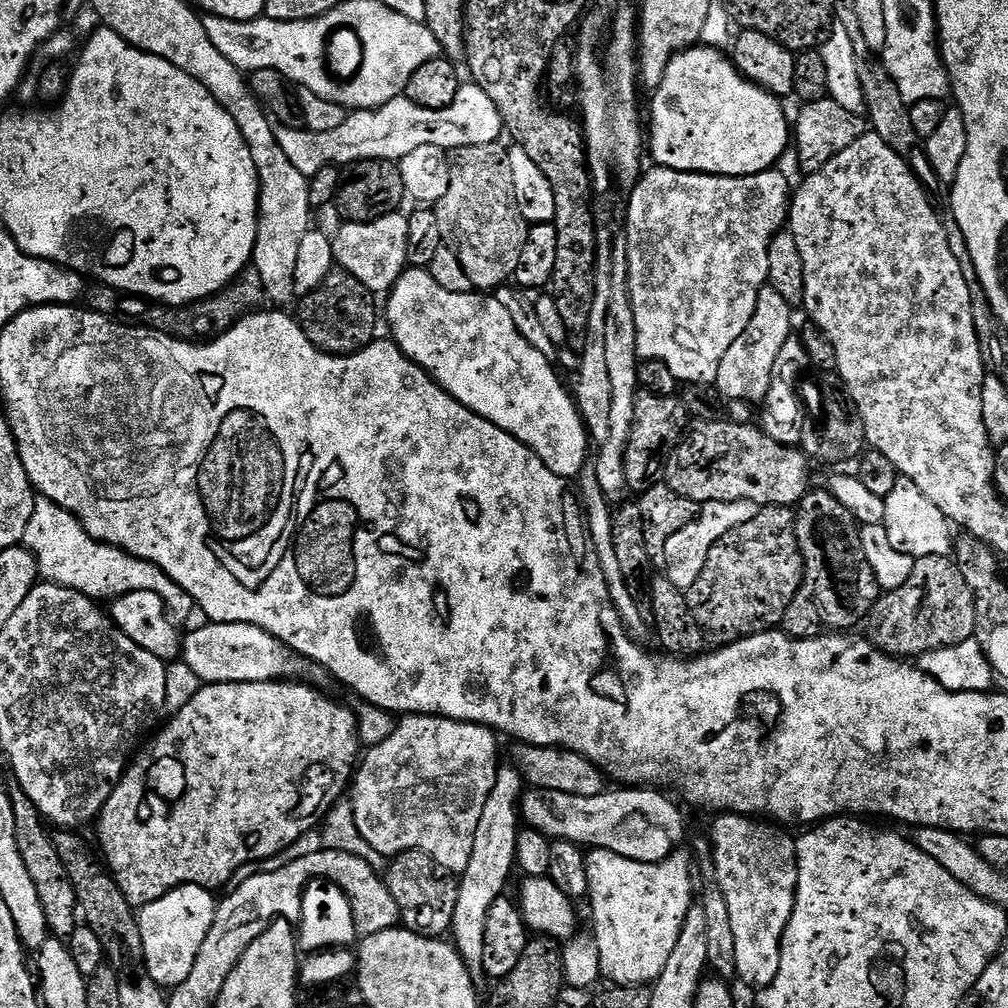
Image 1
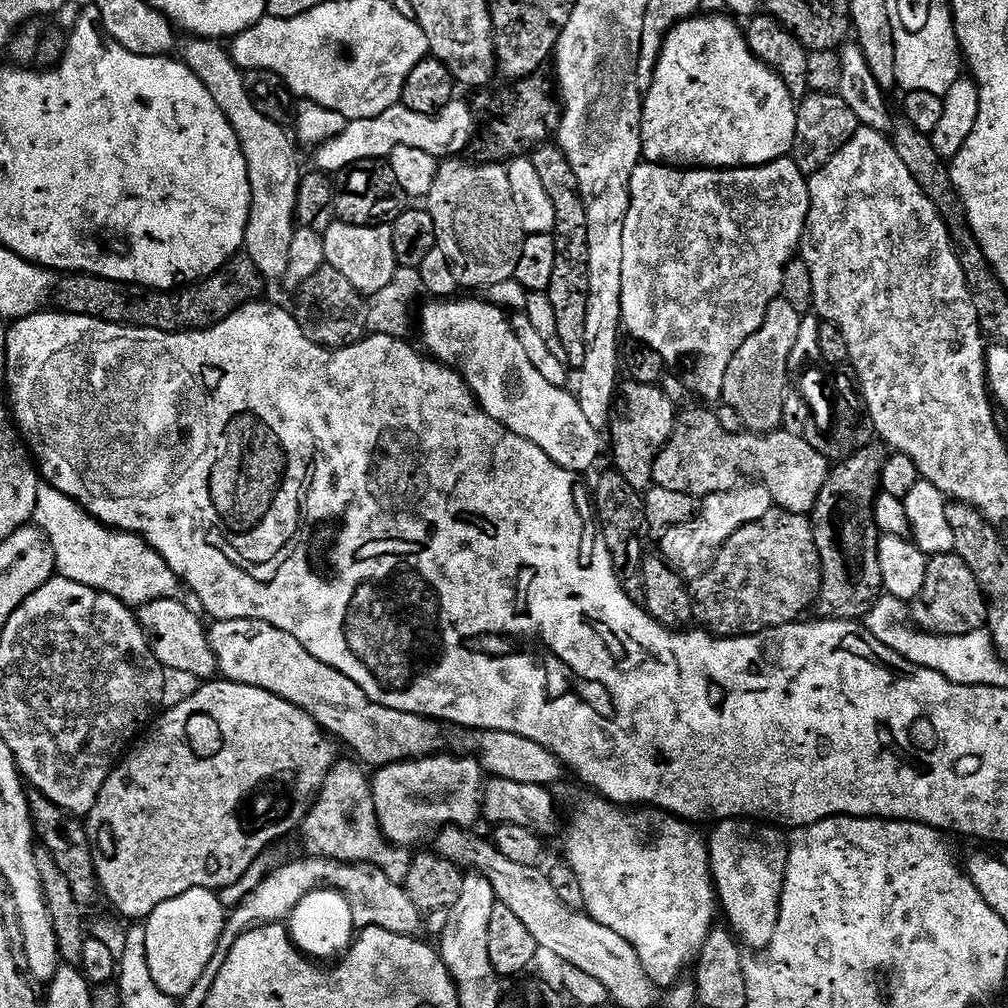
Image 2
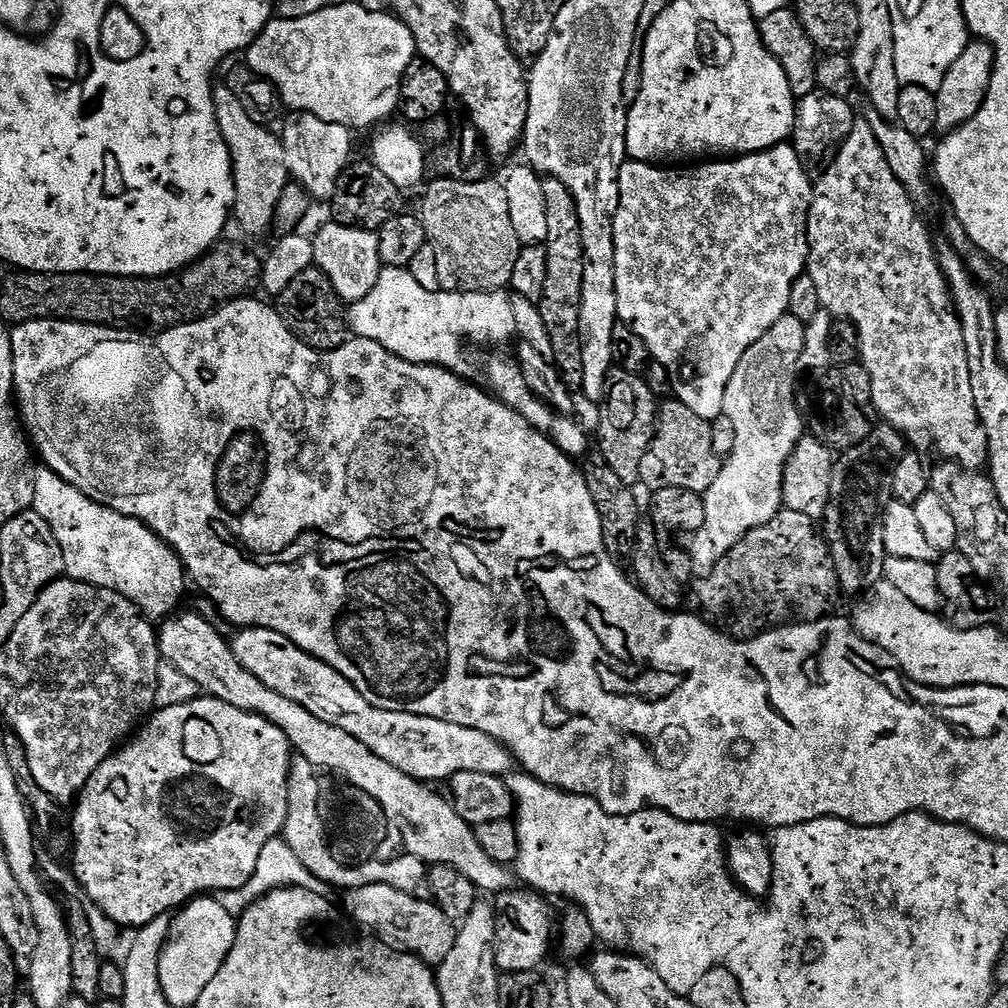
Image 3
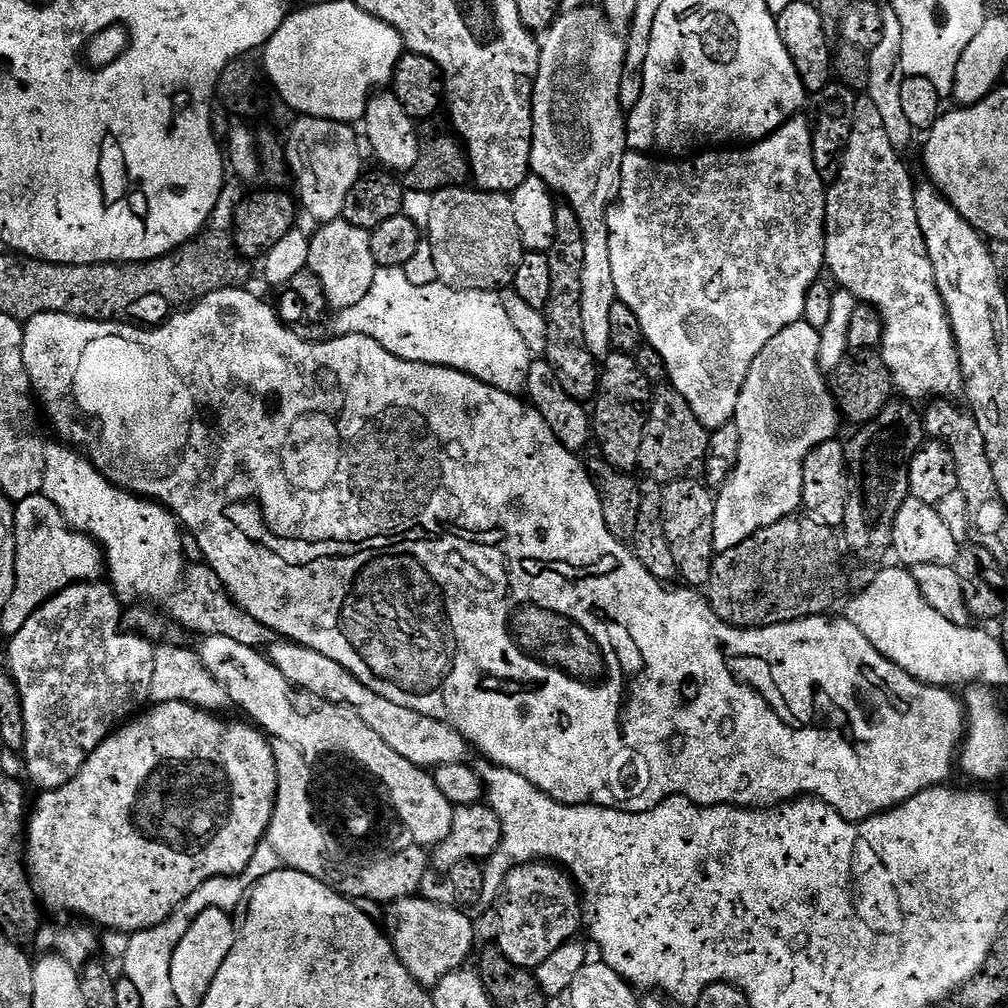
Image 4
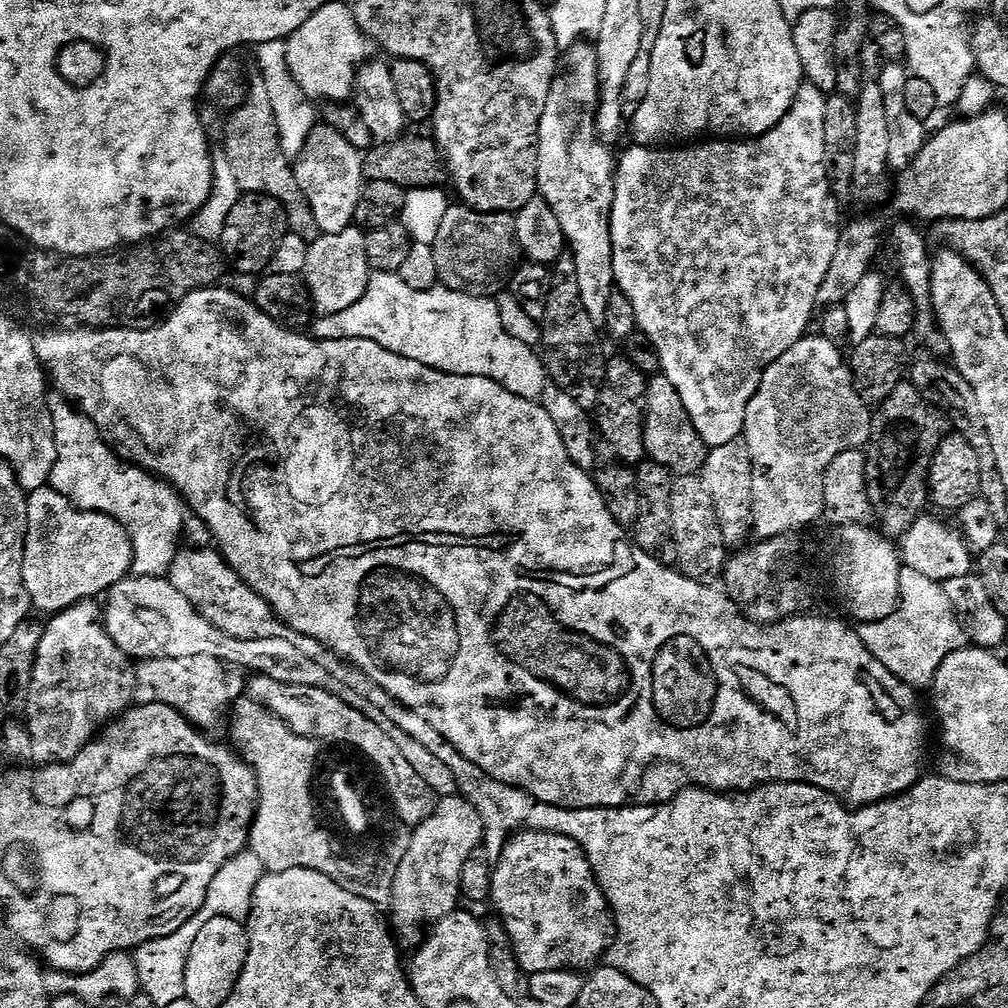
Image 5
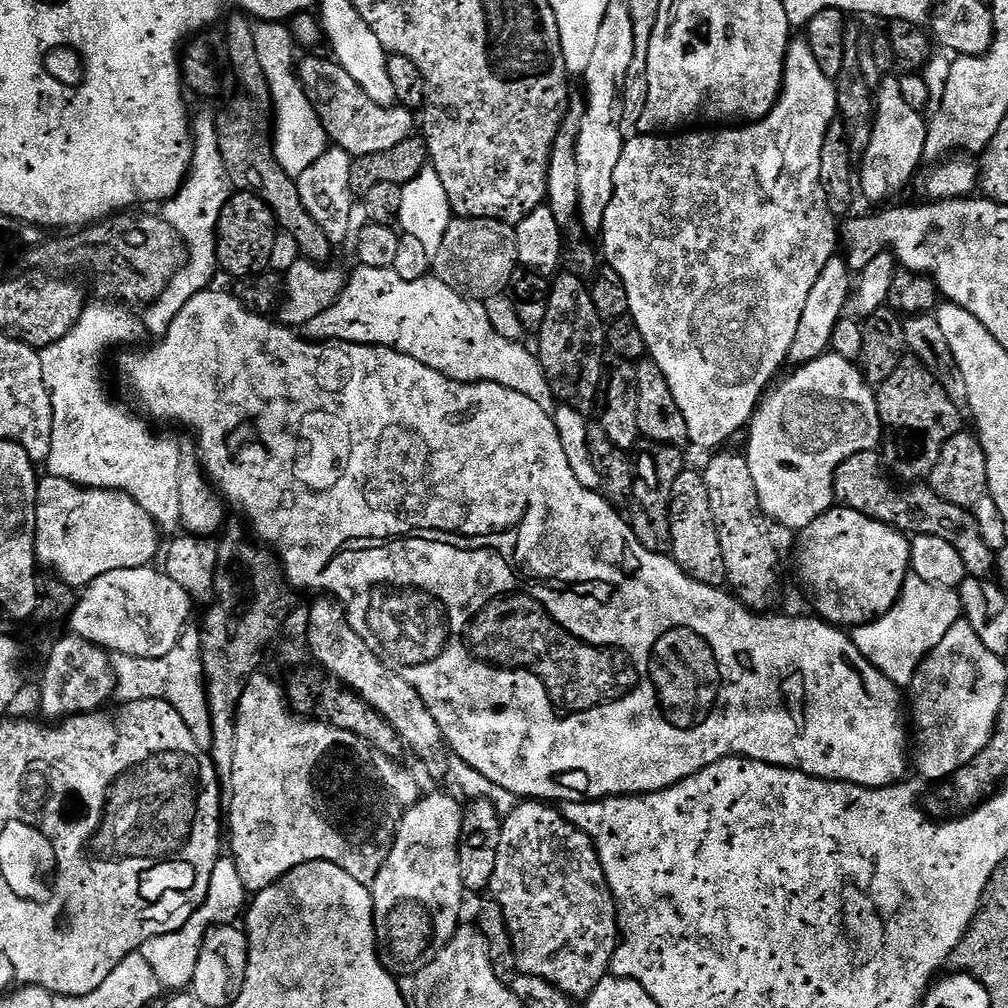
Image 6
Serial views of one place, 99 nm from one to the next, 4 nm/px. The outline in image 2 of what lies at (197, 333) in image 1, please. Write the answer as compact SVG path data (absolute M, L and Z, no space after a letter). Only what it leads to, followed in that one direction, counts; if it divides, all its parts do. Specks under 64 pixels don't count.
M237 254L220 271L198 284L190 284L171 292L157 292L150 288L139 288L119 284L101 276L68 274L54 289L55 307L72 316L89 316L111 324L153 328L159 332L179 332L184 329L203 330L222 322L242 306L257 303L264 292L266 281L246 254Z

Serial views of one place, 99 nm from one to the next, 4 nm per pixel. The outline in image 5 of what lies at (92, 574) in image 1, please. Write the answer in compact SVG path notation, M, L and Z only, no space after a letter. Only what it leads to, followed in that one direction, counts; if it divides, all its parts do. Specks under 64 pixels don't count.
M59 394L49 395L54 426L56 461L50 486L84 512L101 512L114 518L132 539L132 572L137 576L167 577L178 551L186 505L167 480L125 462L107 444L100 429L75 404Z

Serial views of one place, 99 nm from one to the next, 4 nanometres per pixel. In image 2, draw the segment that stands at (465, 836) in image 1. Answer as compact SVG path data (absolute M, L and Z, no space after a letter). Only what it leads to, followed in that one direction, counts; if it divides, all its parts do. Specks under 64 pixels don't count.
M429 754L414 760L401 760L398 764L386 764L375 769L376 777L373 775L370 780L372 798L380 828L389 844L413 846L412 844L422 843L428 835L431 837L441 828L455 826L471 829L472 823L476 819L478 821L481 819L486 773L481 768L479 760L468 754L463 754L464 756L440 755Z

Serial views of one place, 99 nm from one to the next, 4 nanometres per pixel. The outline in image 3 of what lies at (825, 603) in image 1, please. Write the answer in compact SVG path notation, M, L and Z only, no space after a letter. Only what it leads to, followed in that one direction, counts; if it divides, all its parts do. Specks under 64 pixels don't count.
M880 422L867 438L847 449L841 455L844 457L835 461L832 473L832 498L835 503L831 505L827 517L826 539L845 593L867 593L885 579L884 562L889 557L886 513L894 499L894 470L905 451L904 433L887 422Z

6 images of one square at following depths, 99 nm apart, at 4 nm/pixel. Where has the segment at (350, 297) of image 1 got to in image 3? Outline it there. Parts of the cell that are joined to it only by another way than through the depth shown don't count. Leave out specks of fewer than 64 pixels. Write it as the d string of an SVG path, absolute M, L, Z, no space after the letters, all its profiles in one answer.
M313 266L302 270L302 274L298 274L298 278L294 278L294 282L290 282L290 286L282 293L282 300L285 308L283 311L292 331L313 348L326 353L348 343L349 305L339 296L331 278L320 268Z

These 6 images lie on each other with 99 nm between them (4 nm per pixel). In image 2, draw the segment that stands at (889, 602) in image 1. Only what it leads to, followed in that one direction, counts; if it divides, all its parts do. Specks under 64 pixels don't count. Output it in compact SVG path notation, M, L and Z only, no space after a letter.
M955 554L933 555L928 561L928 577L924 583L922 601L924 605L920 608L920 620L923 631L935 632L938 636L961 636L971 632L979 632L985 627L990 616L990 604L986 599L980 583L976 581L976 575L966 566L966 562Z

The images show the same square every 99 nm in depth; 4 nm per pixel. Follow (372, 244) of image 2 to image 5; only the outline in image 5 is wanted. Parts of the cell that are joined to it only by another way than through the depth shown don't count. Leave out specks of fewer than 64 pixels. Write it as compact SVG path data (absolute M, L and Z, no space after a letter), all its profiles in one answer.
M352 225L336 234L321 233L318 239L309 243L302 276L308 286L313 313L317 317L341 313L347 307L354 306L366 292L372 275L366 257L366 236L363 229Z

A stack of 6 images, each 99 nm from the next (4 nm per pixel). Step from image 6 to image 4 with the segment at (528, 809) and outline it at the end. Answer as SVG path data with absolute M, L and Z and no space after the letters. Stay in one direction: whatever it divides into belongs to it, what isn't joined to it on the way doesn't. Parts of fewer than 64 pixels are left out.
M552 862L517 864L500 885L500 953L514 966L535 970L558 946L577 939L582 896L571 875Z

